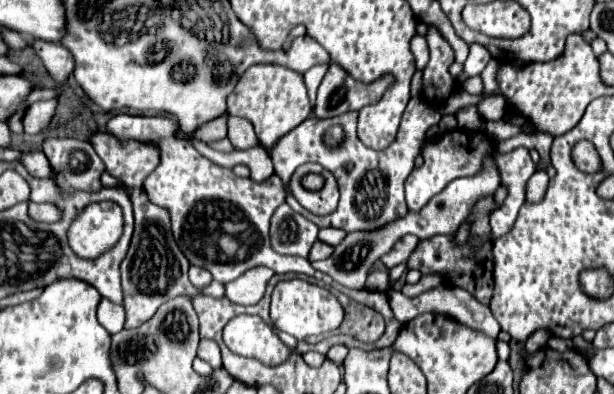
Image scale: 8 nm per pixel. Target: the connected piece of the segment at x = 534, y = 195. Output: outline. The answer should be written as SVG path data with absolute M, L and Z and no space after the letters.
M542 168L542 170L538 170L538 172L532 176L532 180L528 180L526 200L528 200L528 202L542 200L546 186L548 186L548 174L546 174L546 168Z

